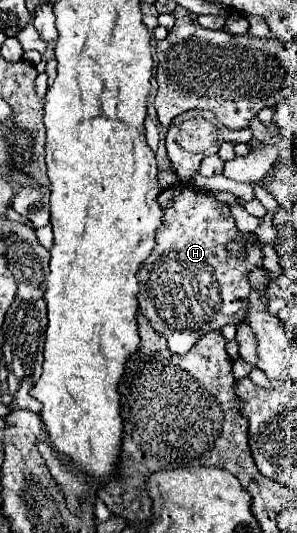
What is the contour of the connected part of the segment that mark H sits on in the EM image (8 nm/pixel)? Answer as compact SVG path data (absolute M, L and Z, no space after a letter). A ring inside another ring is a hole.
M177 183L157 197L163 209L163 225L157 231L157 247L139 267L137 277L141 291L137 295L139 311L149 319L153 329L167 339L167 347L173 353L187 353L197 339L205 333L221 329L231 323L237 325L247 315L247 301L251 293L251 285L247 281L247 273L255 267L261 267L261 246L254 233L243 234L237 231L235 219L225 203L219 203L213 195L203 195L199 189L191 185ZM231 241L245 243L245 253L241 257L227 251Z

